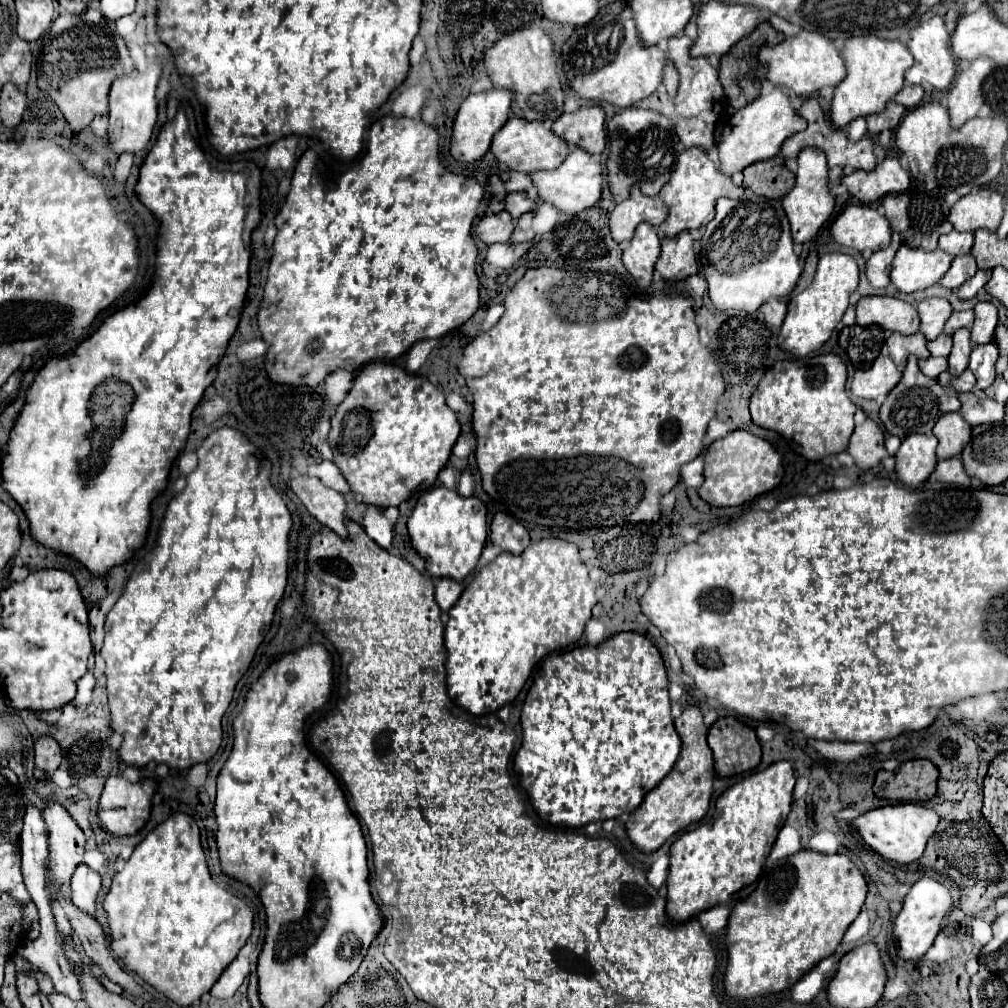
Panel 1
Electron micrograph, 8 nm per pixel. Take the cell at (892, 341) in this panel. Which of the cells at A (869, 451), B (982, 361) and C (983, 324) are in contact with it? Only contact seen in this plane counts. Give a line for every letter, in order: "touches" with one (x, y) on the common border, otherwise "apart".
A: apart
B: apart
C: apart

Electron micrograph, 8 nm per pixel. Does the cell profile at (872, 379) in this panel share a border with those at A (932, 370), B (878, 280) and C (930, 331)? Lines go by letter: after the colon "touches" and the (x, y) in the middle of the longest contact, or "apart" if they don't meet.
A: apart
B: apart
C: apart

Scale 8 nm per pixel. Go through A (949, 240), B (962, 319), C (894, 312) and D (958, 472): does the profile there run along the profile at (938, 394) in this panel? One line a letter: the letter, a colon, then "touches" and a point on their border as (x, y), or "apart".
A: apart
B: apart
C: apart
D: apart

